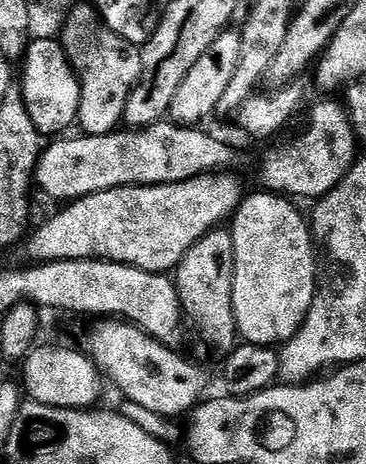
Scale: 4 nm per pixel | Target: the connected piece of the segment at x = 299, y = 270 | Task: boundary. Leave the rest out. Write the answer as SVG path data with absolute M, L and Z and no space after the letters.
M261 191L262 193L254 193L245 198L242 204L238 206L233 214L234 229L232 228L232 236L234 238L234 294L232 295L232 303L234 304L234 314L236 315L236 323L241 340L246 340L250 345L261 345L267 347L281 347L287 341L291 341L293 337L297 337L306 323L308 311L313 307L316 294L314 288L318 285L318 265L314 262L314 241L310 238L310 229L306 226L306 221L302 218L302 213L298 209L294 209L295 202L287 199L285 196L269 191Z

